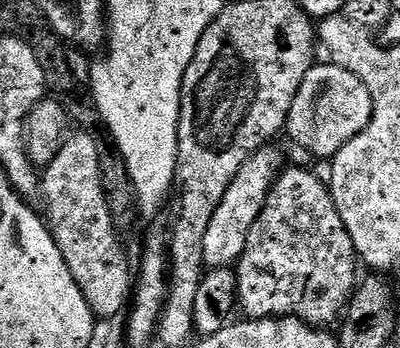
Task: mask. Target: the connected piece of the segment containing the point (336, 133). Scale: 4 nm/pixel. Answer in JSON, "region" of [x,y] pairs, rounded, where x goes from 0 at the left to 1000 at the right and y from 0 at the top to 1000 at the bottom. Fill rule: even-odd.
{"region":[[[790,178],[785,193],[773,198],[773,210],[763,210],[763,233],[753,233],[753,256],[743,256],[743,279],[733,290],[733,302],[723,313],[718,328],[718,362],[713,368],[715,385],[728,385],[728,399],[750,422],[758,434],[770,434],[778,445],[790,445],[798,457],[810,463],[825,463],[835,457],[840,440],[850,434],[865,411],[883,405],[883,394],[900,388],[913,368],[928,353],[928,336],[933,330],[933,290],[928,287],[928,270],[923,256],[913,256],[908,236],[898,230],[883,210],[873,210],[873,198],[853,198],[840,181],[803,184]]]}

